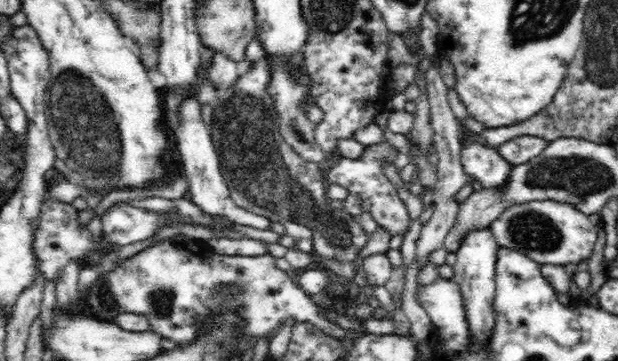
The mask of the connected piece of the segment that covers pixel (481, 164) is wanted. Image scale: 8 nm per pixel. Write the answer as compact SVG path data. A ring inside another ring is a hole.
M462 129L461 134L465 146L462 147L460 160L466 173L479 181L483 190L497 190L505 186L510 180L513 165L496 148L477 144L467 130Z

